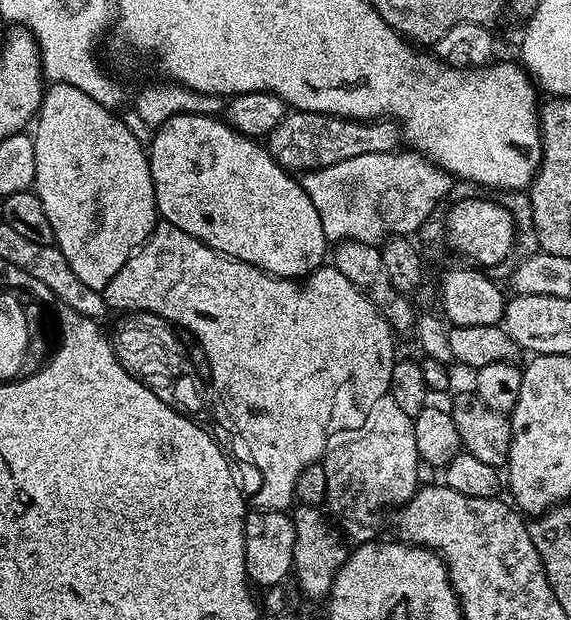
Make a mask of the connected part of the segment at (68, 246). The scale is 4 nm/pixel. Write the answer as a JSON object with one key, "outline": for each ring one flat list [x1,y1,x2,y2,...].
{"outline":[[67,83,50,84,44,90,41,108,37,110,35,118,37,130,32,130,31,133,35,143,35,179,33,180,33,189,39,199,39,203,43,203,43,211,47,211,47,219,53,228,53,241,67,259,75,281,78,281,81,285,86,285,89,289,97,289,97,291,104,291,107,283,111,283,111,279,115,279,115,274,119,272,119,267,123,267,123,263,127,263,127,259,131,259,131,255,137,252,153,236,153,229,157,226,159,220,155,187,153,186,151,171,149,170,146,146,143,144,143,141,141,145,140,139,117,116,118,114,114,110,95,103,95,99,91,99,91,95,87,95,87,91,79,91,79,87,71,87]]}

